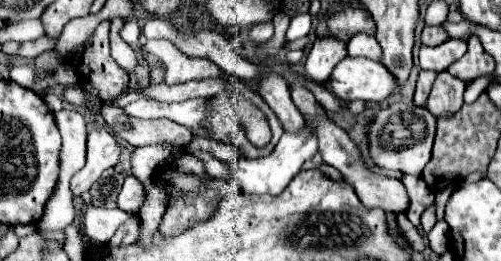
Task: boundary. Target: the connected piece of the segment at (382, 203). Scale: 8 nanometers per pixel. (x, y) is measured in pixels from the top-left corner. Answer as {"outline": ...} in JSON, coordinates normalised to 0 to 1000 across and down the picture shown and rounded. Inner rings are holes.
{"outline":[[[603,295],[587,303],[587,318],[579,318],[579,364],[583,364],[583,387],[591,395],[591,410],[599,418],[599,433],[607,441],[627,441],[631,448],[631,471],[635,471],[635,494],[631,494],[631,517],[635,517],[635,540],[639,540],[639,594],[643,594],[645,621],[671,640],[687,686],[707,716],[715,762],[723,770],[727,793],[735,801],[747,801],[747,793],[758,793],[766,808],[782,808],[782,816],[798,816],[798,808],[814,808],[814,785],[818,785],[818,762],[814,762],[814,739],[810,739],[810,716],[802,693],[786,686],[786,678],[774,678],[774,670],[762,670],[762,663],[743,663],[723,602],[719,602],[719,579],[715,563],[699,540],[699,525],[691,517],[691,502],[683,502],[675,479],[667,479],[651,425],[643,418],[643,402],[631,387],[631,372],[615,349],[615,333],[603,318]]]}

